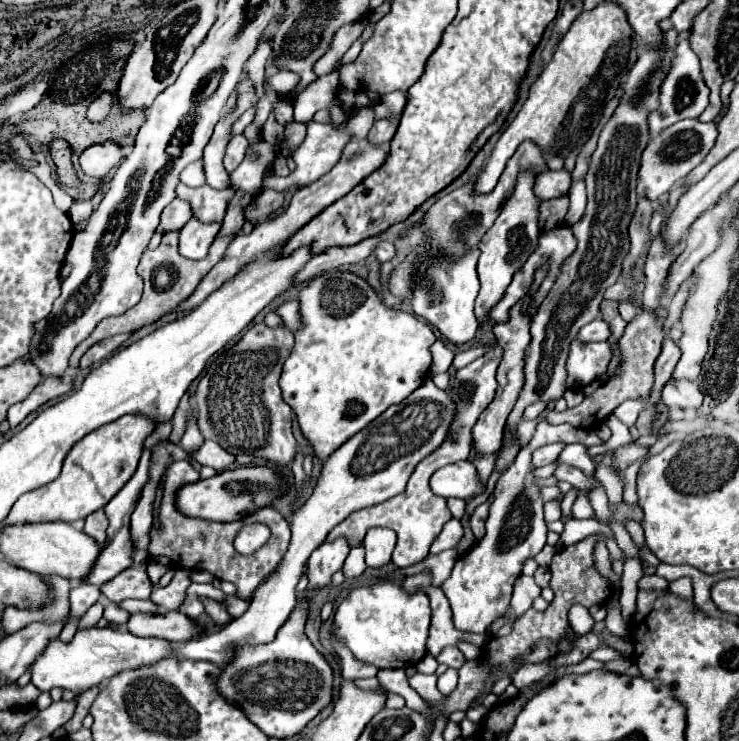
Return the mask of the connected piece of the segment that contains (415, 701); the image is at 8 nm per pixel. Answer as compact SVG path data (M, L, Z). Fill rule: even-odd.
M388 668L388 670L378 670L378 680L380 684L388 690L388 692L394 692L394 694L400 694L404 700L406 700L406 706L408 708L414 708L416 712L424 710L426 712L426 702L418 696L418 692L414 692L410 686L408 686L408 680L406 680L406 674L404 670L398 670L398 668Z

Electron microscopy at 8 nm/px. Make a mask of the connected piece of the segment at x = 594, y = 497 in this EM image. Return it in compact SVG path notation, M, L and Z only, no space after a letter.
M602 486L592 488L592 490L588 492L588 500L590 500L594 512L598 514L598 518L600 518L602 522L608 522L608 520L610 520L610 508L608 508L608 496L606 496L604 488L602 488Z

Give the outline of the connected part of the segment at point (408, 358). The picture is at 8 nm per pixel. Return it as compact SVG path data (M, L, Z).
M340 270L316 276L300 288L300 314L304 328L296 332L296 344L284 364L280 388L284 400L296 412L300 430L310 440L316 458L326 460L350 436L422 386L432 364L430 346L436 342L436 336L424 320L404 310L386 308L372 286L356 274Z

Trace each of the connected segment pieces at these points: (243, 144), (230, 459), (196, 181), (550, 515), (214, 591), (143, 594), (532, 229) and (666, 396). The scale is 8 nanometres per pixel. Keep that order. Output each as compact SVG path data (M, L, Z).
M238 134L232 138L232 142L228 144L226 156L224 156L224 166L228 172L236 170L238 164L245 158L246 148L248 147L248 140L244 138L244 134Z
M204 442L202 444L202 448L194 454L194 458L202 464L202 466L212 466L212 468L220 468L220 470L224 470L224 468L228 468L228 466L232 466L234 462L236 462L236 456L234 454L230 454L230 452L226 452L222 446L218 446L218 444L214 444L214 442Z
M194 162L190 164L184 172L182 172L182 182L188 186L202 186L204 184L204 172L202 172L202 162Z
M556 500L544 502L544 516L546 516L546 522L560 520L560 516L562 516L562 512L560 512L560 502L556 502Z
M190 584L190 588L188 588L188 594L192 594L192 596L210 596L210 598L214 598L214 600L224 600L226 596L224 596L224 592L222 590L218 590L218 588L214 588L212 584Z
M130 566L106 584L100 586L100 592L110 600L110 602L122 602L126 598L140 598L148 600L152 592L152 582L142 566Z
M520 174L514 194L508 198L508 202L502 206L494 226L486 232L480 244L480 260L478 260L478 278L480 278L480 294L476 298L474 314L480 324L490 320L490 308L502 300L512 276L522 268L522 264L528 260L528 256L538 246L538 208L540 200L534 196L534 174Z
M668 380L662 388L662 402L668 408L678 406L684 410L696 410L702 404L702 392L692 380Z

